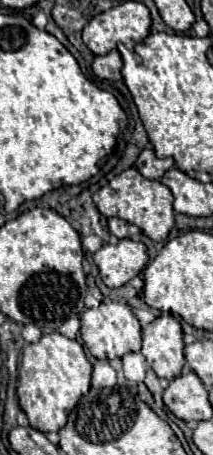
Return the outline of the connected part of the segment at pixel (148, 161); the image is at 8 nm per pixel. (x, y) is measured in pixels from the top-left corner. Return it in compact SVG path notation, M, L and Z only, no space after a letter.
M148 145L148 147L140 153L140 157L138 157L138 161L136 161L136 169L138 169L146 179L154 179L154 181L160 181L162 175L164 175L170 167L174 167L174 159L170 159L170 157L164 157L164 159L156 157L152 145Z

